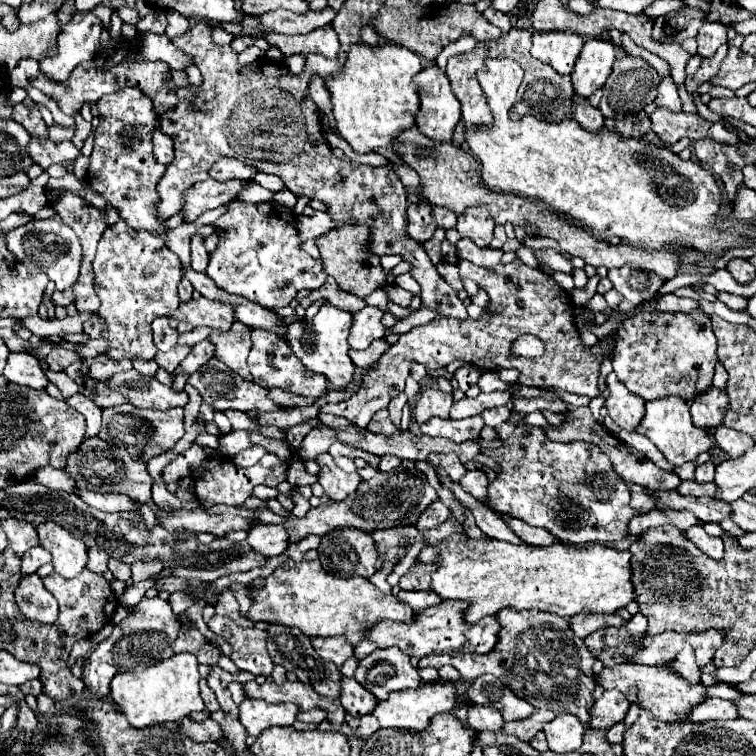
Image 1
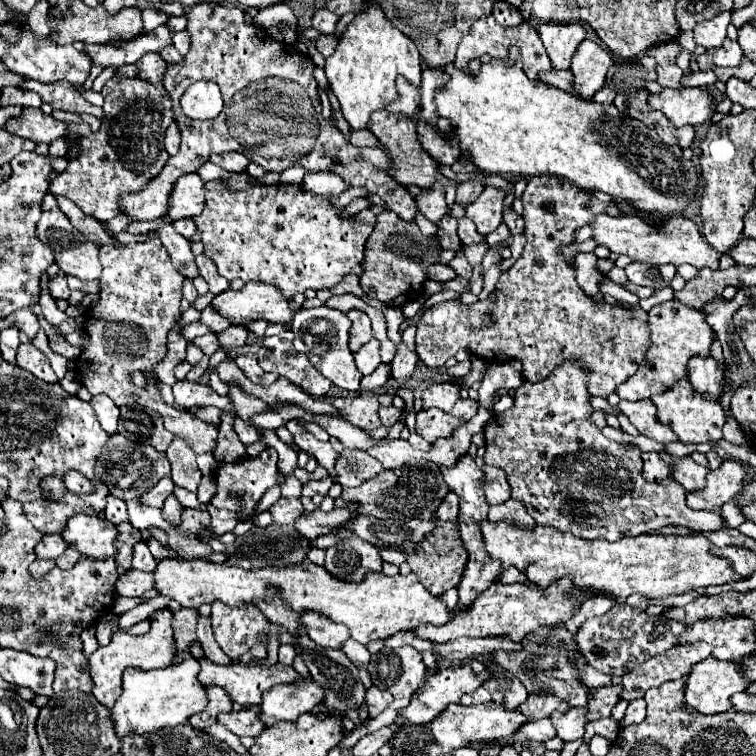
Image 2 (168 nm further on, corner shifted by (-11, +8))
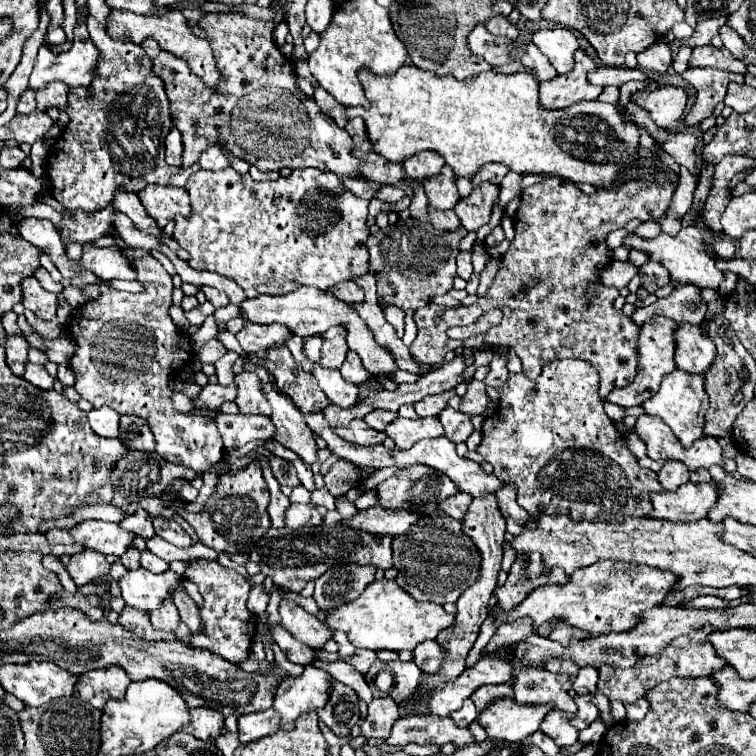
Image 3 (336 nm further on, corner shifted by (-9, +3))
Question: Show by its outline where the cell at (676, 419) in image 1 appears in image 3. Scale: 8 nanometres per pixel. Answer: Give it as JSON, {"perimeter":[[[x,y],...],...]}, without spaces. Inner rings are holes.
{"perimeter":[[[675,369],[673,373],[665,375],[657,395],[653,395],[649,401],[645,401],[643,409],[649,415],[661,417],[671,427],[671,431],[675,433],[675,437],[681,441],[683,447],[691,447],[695,441],[705,437],[703,427],[705,427],[705,411],[709,409],[709,395],[705,391],[701,375],[699,377],[685,375],[685,371]]]}

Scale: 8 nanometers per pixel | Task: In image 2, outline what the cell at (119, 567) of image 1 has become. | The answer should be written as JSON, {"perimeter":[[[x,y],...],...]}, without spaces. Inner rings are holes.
{"perimeter":[[[139,542],[133,550],[135,550],[135,554],[133,554],[133,568],[143,570],[143,572],[151,572],[151,570],[157,568],[157,560],[149,552],[149,548],[147,548],[145,542]]]}

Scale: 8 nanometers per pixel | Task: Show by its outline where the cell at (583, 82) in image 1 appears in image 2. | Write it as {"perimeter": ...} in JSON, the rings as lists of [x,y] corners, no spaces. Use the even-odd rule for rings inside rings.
{"perimeter":[[[583,40],[571,60],[573,90],[583,98],[591,100],[597,90],[605,84],[605,74],[613,66],[613,56],[603,46]]]}

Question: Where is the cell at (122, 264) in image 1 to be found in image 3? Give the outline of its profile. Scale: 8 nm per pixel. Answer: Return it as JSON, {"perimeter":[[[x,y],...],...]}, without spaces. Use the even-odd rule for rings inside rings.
{"perimeter":[[[151,255],[131,259],[131,265],[137,273],[137,281],[145,287],[141,293],[123,293],[111,289],[109,283],[99,283],[99,299],[81,305],[69,323],[69,333],[77,347],[69,361],[75,373],[75,391],[93,403],[93,407],[109,405],[119,413],[147,419],[155,433],[155,451],[171,463],[201,473],[221,461],[225,453],[219,429],[211,417],[177,413],[171,407],[167,381],[179,373],[193,355],[187,337],[177,331],[169,315],[173,293],[171,275]]]}

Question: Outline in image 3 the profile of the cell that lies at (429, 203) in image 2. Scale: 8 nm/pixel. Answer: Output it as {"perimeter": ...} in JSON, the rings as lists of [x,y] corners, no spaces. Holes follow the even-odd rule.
{"perimeter":[[[445,165],[439,175],[433,175],[429,179],[423,179],[423,189],[427,193],[429,199],[429,207],[433,209],[453,209],[459,201],[459,193],[457,193],[457,185],[453,183],[453,169],[449,165]]]}

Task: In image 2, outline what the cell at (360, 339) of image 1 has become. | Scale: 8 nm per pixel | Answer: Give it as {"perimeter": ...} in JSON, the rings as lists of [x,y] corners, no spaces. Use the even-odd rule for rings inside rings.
{"perimeter":[[[349,310],[347,318],[351,318],[351,350],[357,352],[365,342],[371,340],[371,320],[365,312],[361,310]]]}

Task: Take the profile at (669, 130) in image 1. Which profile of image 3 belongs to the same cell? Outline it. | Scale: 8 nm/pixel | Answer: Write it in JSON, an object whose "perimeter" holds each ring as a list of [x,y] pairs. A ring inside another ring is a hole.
{"perimeter":[[[671,85],[655,91],[637,91],[633,95],[633,101],[643,107],[651,115],[651,119],[663,129],[673,129],[677,121],[685,117],[687,99],[687,91]]]}

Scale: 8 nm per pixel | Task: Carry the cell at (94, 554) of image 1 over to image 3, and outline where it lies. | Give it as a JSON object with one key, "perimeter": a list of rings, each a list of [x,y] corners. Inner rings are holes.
{"perimeter":[[[129,547],[129,551],[125,551],[125,555],[121,555],[121,563],[125,565],[125,569],[139,569],[139,555],[141,555],[139,549]]]}

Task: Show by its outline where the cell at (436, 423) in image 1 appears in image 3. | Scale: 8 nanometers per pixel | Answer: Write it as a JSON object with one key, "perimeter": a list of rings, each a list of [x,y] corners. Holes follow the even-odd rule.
{"perimeter":[[[397,417],[393,423],[389,423],[385,433],[395,441],[397,447],[409,449],[421,439],[431,439],[431,437],[443,435],[445,429],[439,423],[439,417],[425,417],[425,419],[421,419],[421,417],[417,417],[417,419]]]}

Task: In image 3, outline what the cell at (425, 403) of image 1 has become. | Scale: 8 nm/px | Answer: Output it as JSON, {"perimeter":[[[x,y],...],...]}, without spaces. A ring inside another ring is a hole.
{"perimeter":[[[445,391],[445,393],[439,393],[439,395],[427,395],[425,399],[417,401],[413,407],[415,407],[415,411],[417,411],[419,417],[439,415],[447,407],[447,403],[449,403],[449,399],[453,395],[455,395],[455,391]]]}

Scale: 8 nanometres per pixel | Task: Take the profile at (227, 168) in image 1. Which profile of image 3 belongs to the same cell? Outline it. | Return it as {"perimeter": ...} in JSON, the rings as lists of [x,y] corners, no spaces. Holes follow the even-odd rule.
{"perimeter":[[[209,147],[207,151],[203,151],[203,155],[201,155],[201,159],[199,159],[199,165],[201,165],[203,169],[219,171],[219,169],[231,167],[231,161],[229,161],[229,157],[227,157],[219,147]]]}

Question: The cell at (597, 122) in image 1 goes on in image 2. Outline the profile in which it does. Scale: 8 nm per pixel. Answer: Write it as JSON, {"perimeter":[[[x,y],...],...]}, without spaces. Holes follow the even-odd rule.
{"perimeter":[[[553,68],[553,70],[547,70],[547,72],[539,72],[539,80],[543,80],[545,84],[557,86],[557,88],[561,88],[561,90],[565,90],[565,92],[577,96],[577,94],[571,90],[571,80],[573,80],[573,76],[571,76],[569,70],[555,70],[555,68]]]}

